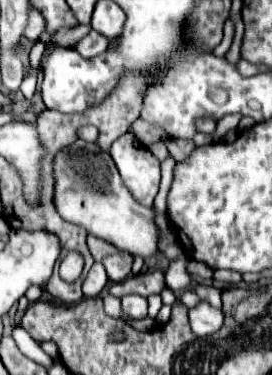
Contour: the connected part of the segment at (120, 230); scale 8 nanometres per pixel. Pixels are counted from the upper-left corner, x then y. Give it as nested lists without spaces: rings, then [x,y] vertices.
[[[79,139],[77,143],[73,143],[73,147],[67,147],[65,151],[59,151],[57,159],[55,159],[55,179],[57,179],[55,207],[57,207],[59,215],[65,221],[85,227],[87,233],[97,235],[97,237],[113,243],[119,251],[127,251],[133,257],[139,255],[143,259],[149,259],[149,257],[155,257],[159,253],[161,231],[159,231],[159,227],[157,227],[157,223],[153,219],[153,209],[139,205],[131,197],[131,193],[127,191],[127,187],[123,185],[123,181],[121,181],[121,177],[117,173],[117,167],[113,163],[111,155],[101,151],[95,143]]]

